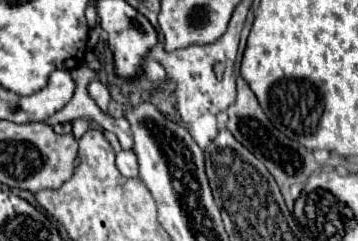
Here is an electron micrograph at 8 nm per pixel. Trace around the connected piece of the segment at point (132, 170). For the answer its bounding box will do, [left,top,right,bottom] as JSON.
[117,151,139,179]

